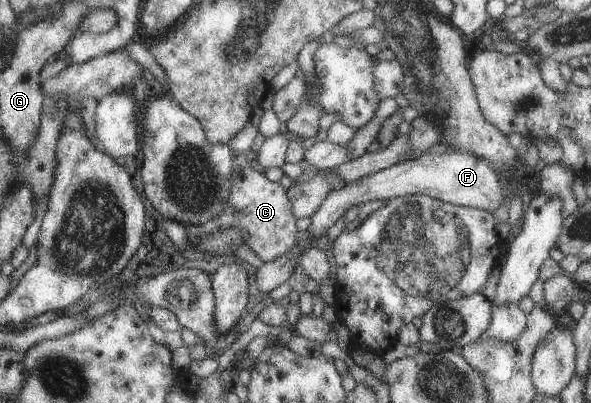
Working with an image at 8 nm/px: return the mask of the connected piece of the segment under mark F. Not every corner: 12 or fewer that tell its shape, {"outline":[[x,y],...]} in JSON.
{"outline":[[426,152],[331,189],[313,245],[348,208],[422,194],[496,211],[498,175],[472,153]]}

